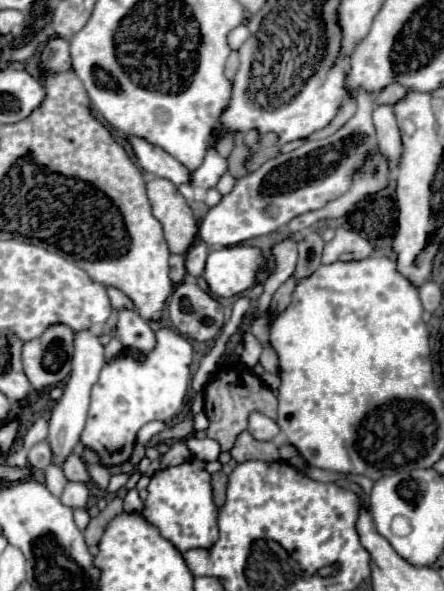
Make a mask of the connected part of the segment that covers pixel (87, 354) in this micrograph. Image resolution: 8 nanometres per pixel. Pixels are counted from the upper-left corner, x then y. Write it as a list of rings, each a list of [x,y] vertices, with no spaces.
[[[81,330],[75,334],[75,354],[73,354],[73,366],[71,366],[71,376],[67,380],[65,386],[65,394],[61,396],[61,400],[57,402],[57,406],[51,412],[51,420],[49,420],[49,442],[51,442],[51,450],[53,450],[53,462],[63,462],[75,448],[75,444],[81,438],[81,430],[85,426],[85,418],[87,418],[87,402],[89,402],[89,394],[91,394],[91,386],[97,382],[99,372],[105,364],[103,358],[103,346],[99,342],[99,336],[95,336],[91,330]]]

